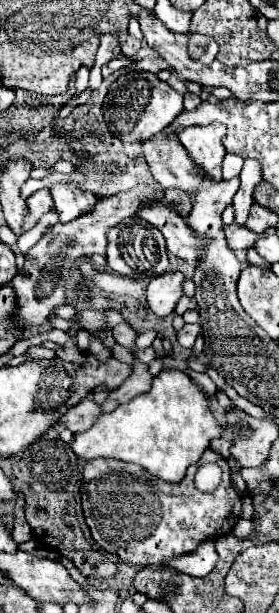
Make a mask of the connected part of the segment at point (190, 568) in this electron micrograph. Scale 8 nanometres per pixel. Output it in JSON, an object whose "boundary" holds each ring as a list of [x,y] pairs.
{"boundary":[[[204,541],[192,553],[170,559],[170,561],[166,561],[166,565],[172,565],[178,571],[184,571],[184,573],[194,575],[194,577],[204,577],[214,569],[216,561],[218,561],[218,553],[214,549],[214,541]]]}

